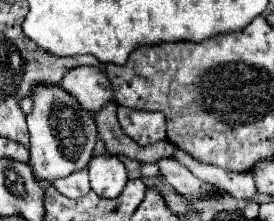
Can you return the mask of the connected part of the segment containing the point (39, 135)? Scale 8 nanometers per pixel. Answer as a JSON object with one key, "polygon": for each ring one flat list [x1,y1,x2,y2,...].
{"polygon":[[39,86,33,92,33,112,27,114,29,126,29,150,31,150,31,170,41,186,53,184,59,178,71,176,71,172,83,170,91,158,97,132,91,112,83,110,73,96,63,88]]}

